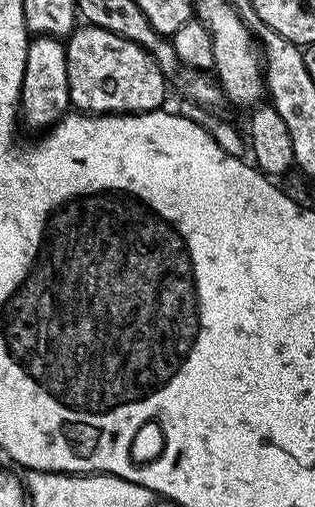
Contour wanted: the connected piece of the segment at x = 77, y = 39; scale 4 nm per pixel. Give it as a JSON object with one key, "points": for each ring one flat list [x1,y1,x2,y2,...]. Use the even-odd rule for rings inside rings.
{"points":[[86,24,75,28,65,41,65,45,70,103,79,113,156,112,167,103,168,77,160,70,160,66,156,66,156,58,152,58,152,54,148,54,148,50,144,50,136,42,130,42,128,38,120,38,120,34,112,34,112,30,100,30,96,26]]}

